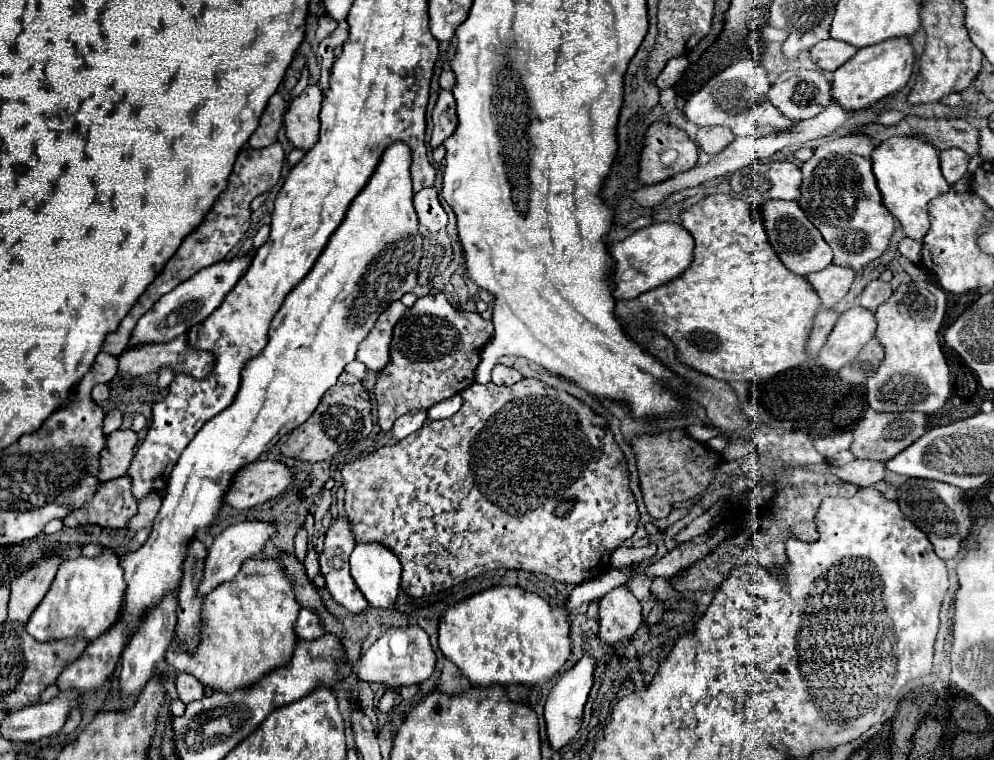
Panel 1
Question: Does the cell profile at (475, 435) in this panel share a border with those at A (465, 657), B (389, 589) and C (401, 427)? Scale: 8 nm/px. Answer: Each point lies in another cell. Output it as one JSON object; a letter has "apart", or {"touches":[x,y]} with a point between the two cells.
{"A":{"touches":[594,578]},"B":{"touches":[392,551]},"C":{"touches":[413,431]}}

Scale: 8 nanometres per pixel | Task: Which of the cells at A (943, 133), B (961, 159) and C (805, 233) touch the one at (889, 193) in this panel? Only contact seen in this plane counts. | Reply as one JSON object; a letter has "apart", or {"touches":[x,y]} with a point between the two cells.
{"A":{"touches":[911,136]},"B":{"touches":[941,170]},"C":"apart"}

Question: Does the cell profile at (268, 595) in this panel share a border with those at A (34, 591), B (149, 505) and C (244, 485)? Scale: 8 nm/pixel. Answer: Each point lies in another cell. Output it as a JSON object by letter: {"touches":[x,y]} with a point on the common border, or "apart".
{"A":"apart","B":"apart","C":"apart"}

